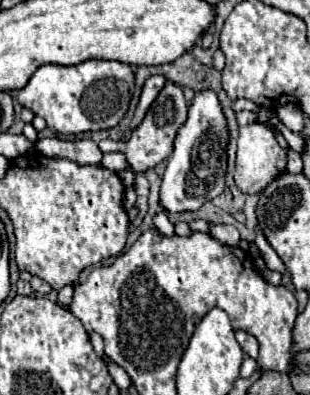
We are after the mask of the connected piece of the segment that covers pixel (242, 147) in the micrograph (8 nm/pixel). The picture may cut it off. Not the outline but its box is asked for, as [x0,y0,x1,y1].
[235,122,287,194]

